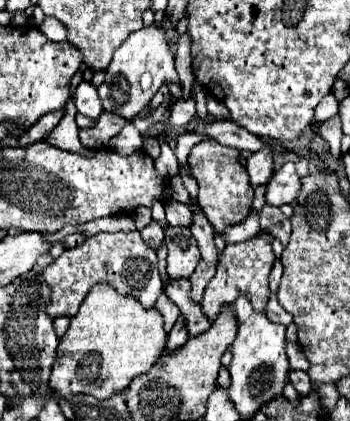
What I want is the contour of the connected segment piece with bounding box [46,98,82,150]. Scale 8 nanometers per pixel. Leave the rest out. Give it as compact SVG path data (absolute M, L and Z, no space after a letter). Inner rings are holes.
M72 98L66 102L64 116L62 116L60 124L54 128L54 132L48 136L46 142L60 146L62 150L82 150L78 132L80 132L80 128L76 126L76 106L74 106L74 98Z

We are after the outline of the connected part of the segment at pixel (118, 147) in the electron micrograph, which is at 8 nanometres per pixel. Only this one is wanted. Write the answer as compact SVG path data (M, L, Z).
M128 124L120 134L116 134L114 138L110 138L110 144L108 146L112 150L116 150L118 154L128 156L128 154L140 152L142 150L142 142L144 142L142 134L132 124Z

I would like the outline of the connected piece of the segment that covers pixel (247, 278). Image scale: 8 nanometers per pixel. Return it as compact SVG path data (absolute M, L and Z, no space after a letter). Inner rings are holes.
M262 230L258 236L236 242L236 244L226 244L224 252L220 254L216 276L208 282L204 298L200 302L204 314L212 320L220 312L222 304L232 304L238 294L248 294L254 310L264 310L268 296L270 296L270 286L268 286L268 274L274 264L274 252L272 252L272 234L268 230Z

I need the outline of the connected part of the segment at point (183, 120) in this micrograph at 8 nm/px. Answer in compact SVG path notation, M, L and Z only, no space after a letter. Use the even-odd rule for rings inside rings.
M190 96L190 98L180 98L174 108L170 110L170 118L168 118L168 124L174 126L174 128L184 128L192 116L196 114L196 100Z

